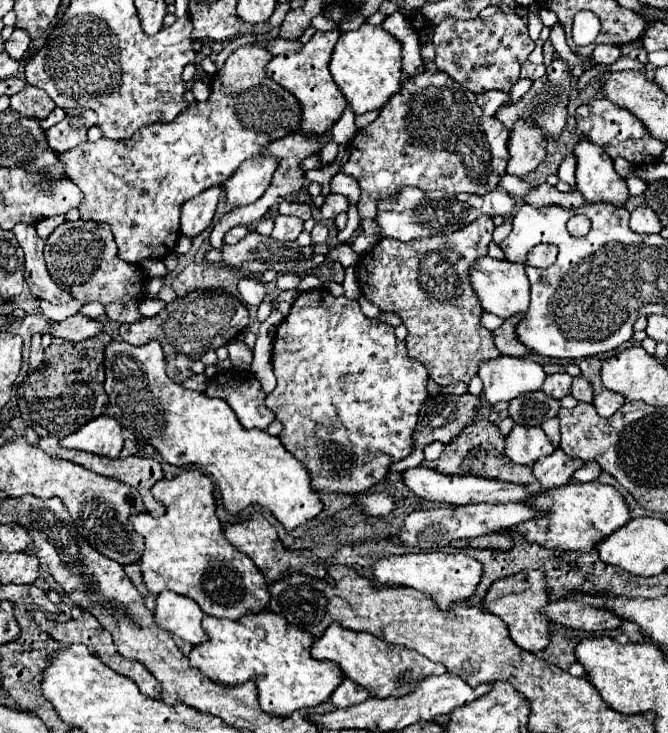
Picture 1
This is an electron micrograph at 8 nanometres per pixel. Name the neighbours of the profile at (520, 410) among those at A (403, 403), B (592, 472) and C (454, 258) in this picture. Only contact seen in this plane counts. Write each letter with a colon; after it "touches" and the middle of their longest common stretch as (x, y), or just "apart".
A: apart
B: apart
C: apart

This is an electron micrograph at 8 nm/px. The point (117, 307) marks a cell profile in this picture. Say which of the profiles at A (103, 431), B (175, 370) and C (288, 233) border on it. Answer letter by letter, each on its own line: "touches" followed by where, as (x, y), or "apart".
A: apart
B: touches (132, 322)
C: apart

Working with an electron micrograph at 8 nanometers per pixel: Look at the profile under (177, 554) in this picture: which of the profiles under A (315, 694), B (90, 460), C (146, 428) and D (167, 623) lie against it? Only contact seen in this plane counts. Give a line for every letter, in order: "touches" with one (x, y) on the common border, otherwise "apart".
A: touches (235, 619)
B: touches (157, 499)
C: touches (201, 470)
D: touches (185, 596)

